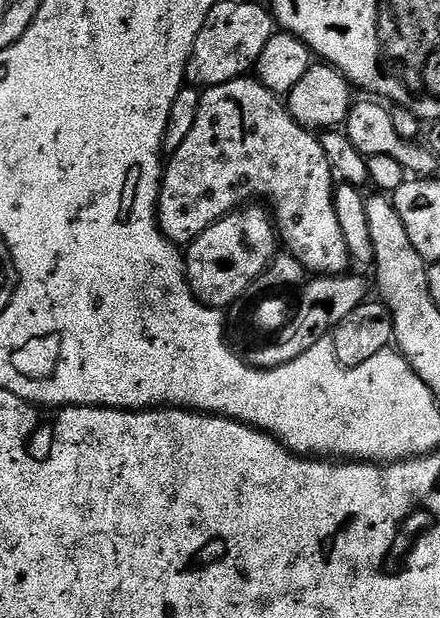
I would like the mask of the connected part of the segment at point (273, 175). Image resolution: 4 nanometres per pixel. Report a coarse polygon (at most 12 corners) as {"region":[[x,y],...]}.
{"region":[[256,76],[206,88],[163,169],[188,242],[270,197],[322,274],[351,258],[321,137]]}

